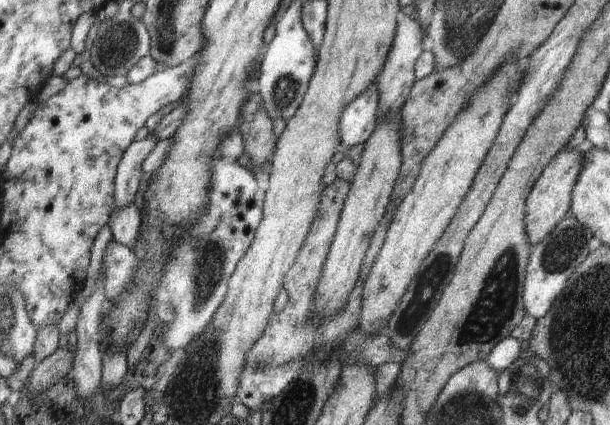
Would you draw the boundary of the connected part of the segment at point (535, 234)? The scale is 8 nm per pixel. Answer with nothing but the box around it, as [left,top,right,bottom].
[523,147,584,247]

